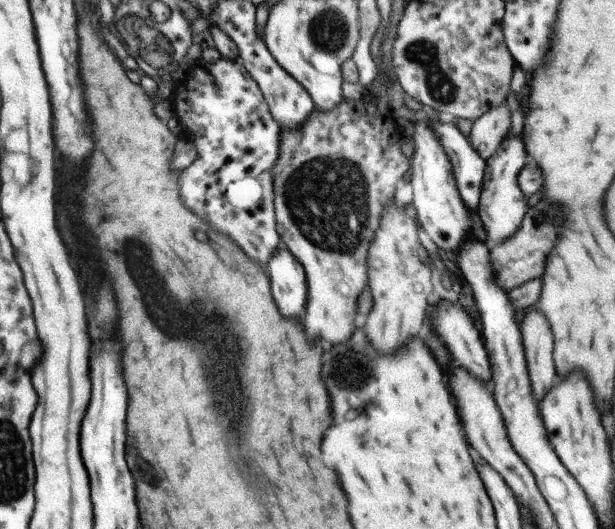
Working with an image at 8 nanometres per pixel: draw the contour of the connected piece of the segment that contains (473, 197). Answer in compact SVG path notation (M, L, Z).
M434 119L429 120L426 124L429 124L434 136L439 138L444 152L452 163L453 173L462 200L469 209L476 211L479 205L481 184L486 168L485 160L474 150L474 147L470 144L469 137L462 135L462 132L453 123Z

